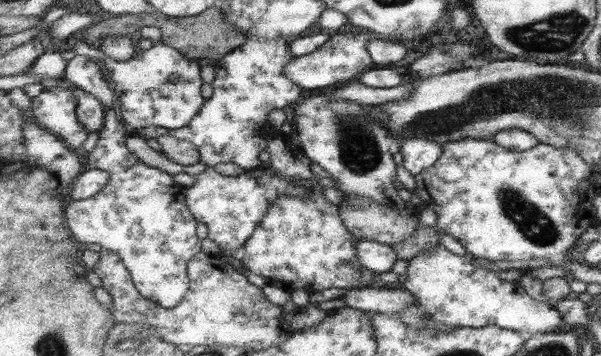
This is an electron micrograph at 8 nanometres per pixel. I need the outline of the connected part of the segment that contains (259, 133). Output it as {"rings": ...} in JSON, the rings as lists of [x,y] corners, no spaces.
{"rings":[[[278,37],[276,40],[268,39],[248,39],[246,44],[239,46],[229,52],[226,57],[222,57],[214,63],[216,67],[216,79],[212,84],[212,96],[207,99],[202,110],[190,121],[188,126],[178,129],[159,127],[150,125],[141,129],[134,129],[134,134],[145,139],[157,139],[161,136],[174,136],[180,140],[185,140],[195,144],[201,154],[201,162],[205,166],[212,167],[222,162],[233,162],[237,166],[250,171],[258,168],[265,161],[268,139],[275,133],[274,127],[270,124],[270,112],[286,108],[302,98],[302,87],[284,75],[286,66],[295,56],[290,51],[290,39]]]}

